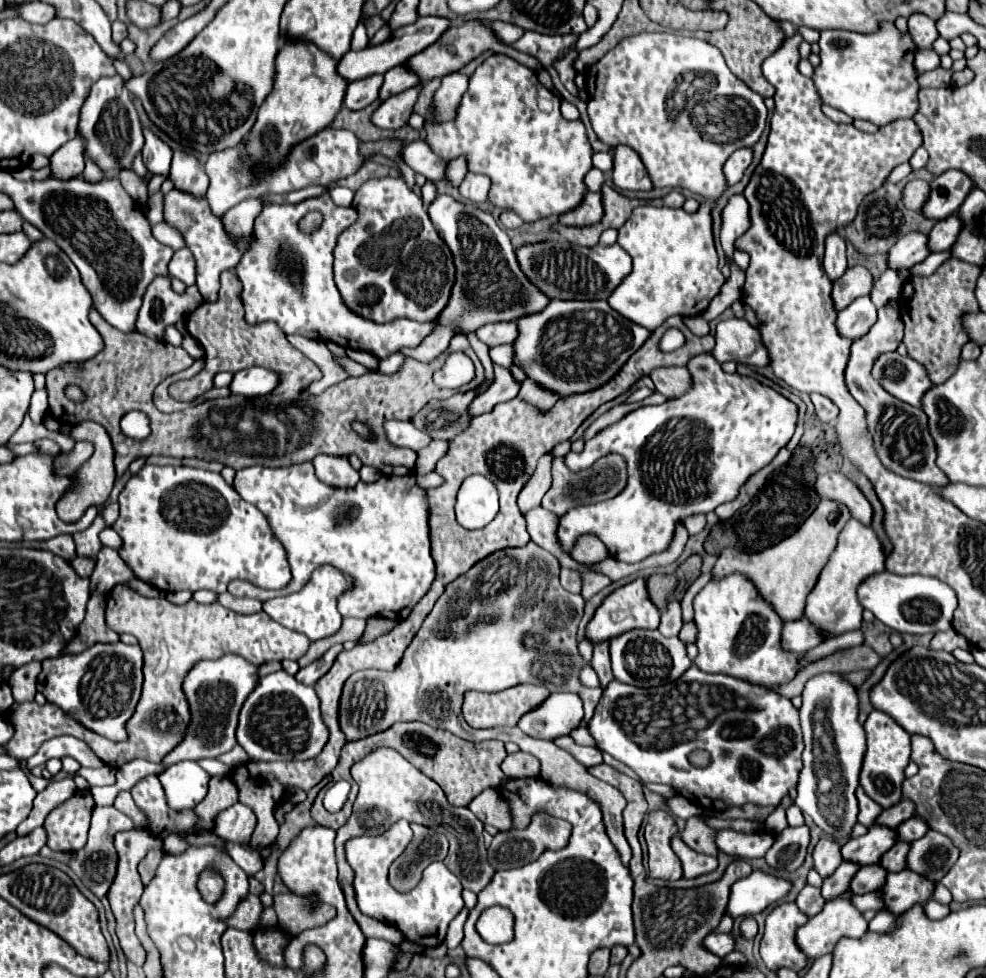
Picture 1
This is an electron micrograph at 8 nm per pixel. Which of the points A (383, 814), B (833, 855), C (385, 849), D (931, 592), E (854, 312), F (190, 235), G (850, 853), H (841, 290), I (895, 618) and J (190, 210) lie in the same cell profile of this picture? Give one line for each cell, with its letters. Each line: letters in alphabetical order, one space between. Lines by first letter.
A
B
C
D I
E
F J
G
H

